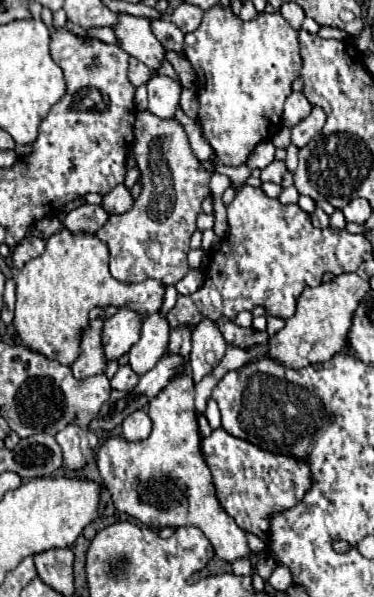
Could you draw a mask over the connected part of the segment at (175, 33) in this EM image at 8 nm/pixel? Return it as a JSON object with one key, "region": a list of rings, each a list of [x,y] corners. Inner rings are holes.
{"region":[[[152,19],[150,23],[152,33],[156,35],[156,39],[164,45],[164,49],[172,49],[182,53],[182,45],[184,45],[184,33],[168,19]]]}

